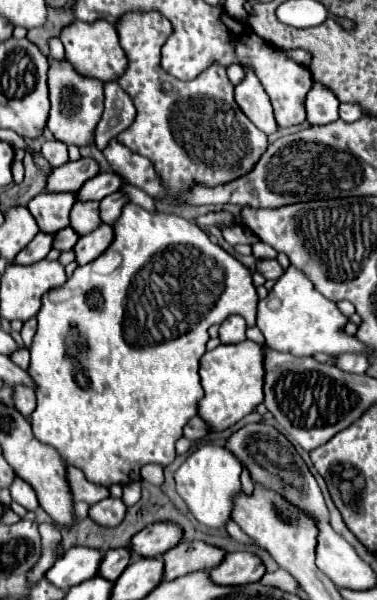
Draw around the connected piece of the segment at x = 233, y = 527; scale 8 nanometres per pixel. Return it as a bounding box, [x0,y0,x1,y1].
[225,520,253,544]

